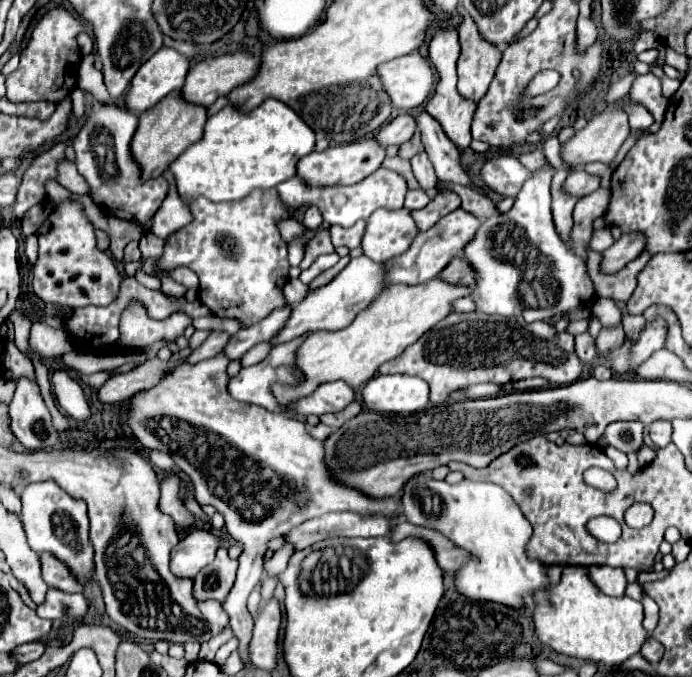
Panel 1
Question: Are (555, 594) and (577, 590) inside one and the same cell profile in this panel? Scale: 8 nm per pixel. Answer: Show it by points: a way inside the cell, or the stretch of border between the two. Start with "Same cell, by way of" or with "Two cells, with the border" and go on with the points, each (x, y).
Same cell, by way of (566, 595)

